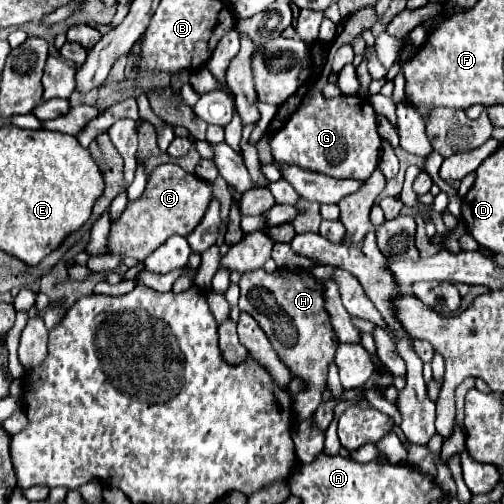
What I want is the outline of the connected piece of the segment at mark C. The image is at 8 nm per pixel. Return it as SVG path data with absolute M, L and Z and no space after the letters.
M163 164L151 172L141 200L129 202L125 212L121 214L121 220L111 226L109 250L143 262L173 234L187 236L189 232L193 232L201 218L205 216L209 202L211 202L211 184L199 180L193 174L187 174L177 164Z

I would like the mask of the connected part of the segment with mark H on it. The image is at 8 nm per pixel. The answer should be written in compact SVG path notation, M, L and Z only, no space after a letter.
M263 268L245 272L239 280L241 312L251 314L261 330L267 334L279 360L303 360L303 374L309 372L309 390L313 388L313 410L321 404L321 396L327 388L327 370L335 360L339 346L337 334L333 332L329 312L325 310L325 286L315 278L311 270L275 270L265 272Z

